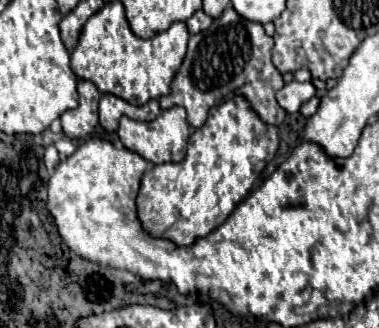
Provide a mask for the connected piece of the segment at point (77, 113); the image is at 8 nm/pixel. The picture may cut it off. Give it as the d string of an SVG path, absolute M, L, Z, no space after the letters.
M77 80L77 92L79 92L79 106L63 112L59 118L63 132L69 138L89 136L99 120L97 104L99 104L101 92L95 88L95 84L89 80Z

